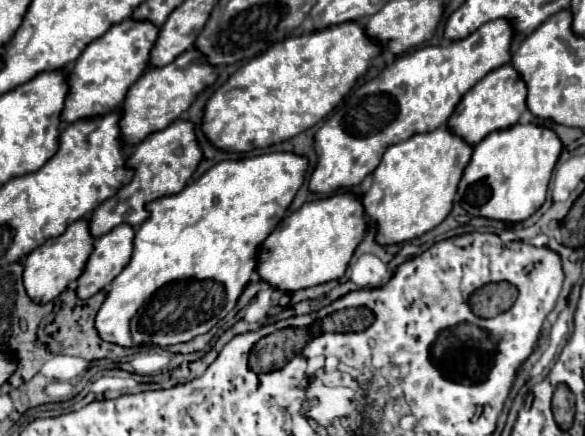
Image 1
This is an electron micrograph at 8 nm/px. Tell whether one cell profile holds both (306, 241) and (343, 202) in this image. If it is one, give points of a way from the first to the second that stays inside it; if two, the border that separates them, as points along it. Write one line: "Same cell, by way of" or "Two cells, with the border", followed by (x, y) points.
Same cell, by way of (318, 210)

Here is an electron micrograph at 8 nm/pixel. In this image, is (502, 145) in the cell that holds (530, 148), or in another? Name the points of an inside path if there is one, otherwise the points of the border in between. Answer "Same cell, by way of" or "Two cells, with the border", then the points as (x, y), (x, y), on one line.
Same cell, by way of (514, 145)

